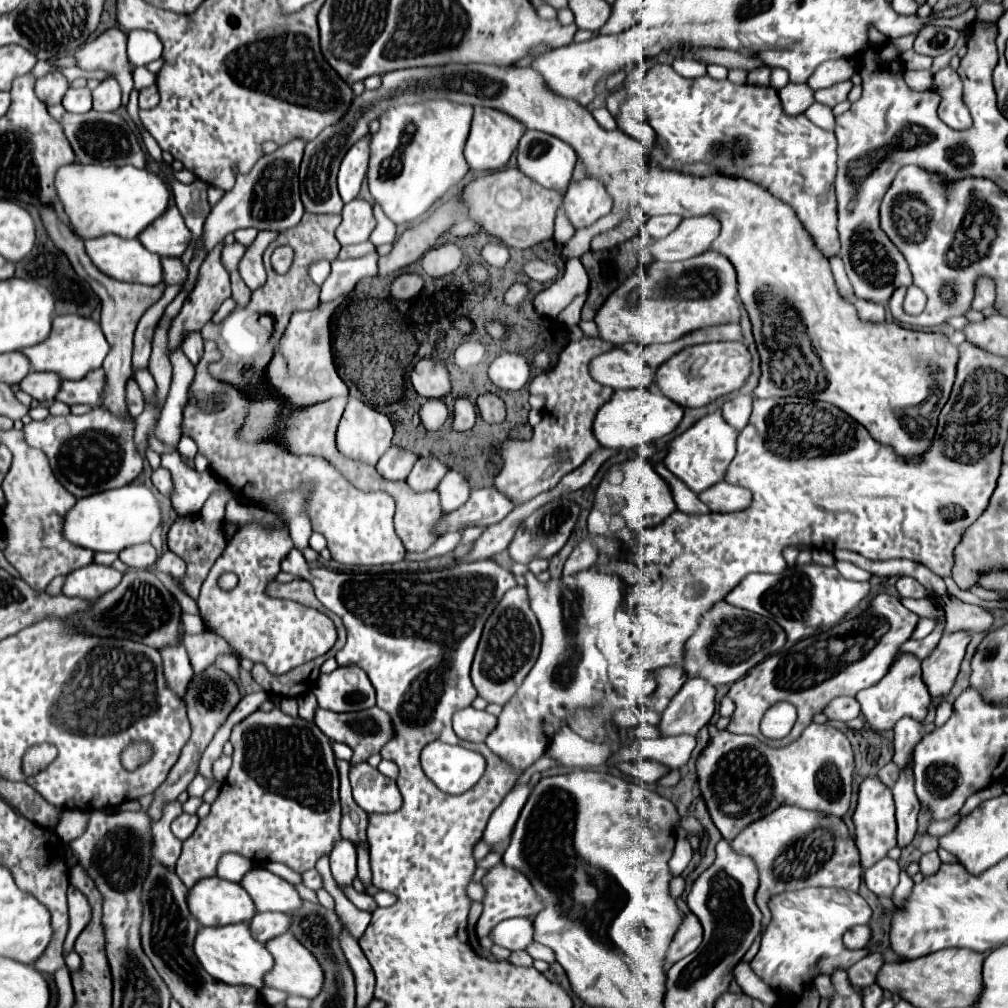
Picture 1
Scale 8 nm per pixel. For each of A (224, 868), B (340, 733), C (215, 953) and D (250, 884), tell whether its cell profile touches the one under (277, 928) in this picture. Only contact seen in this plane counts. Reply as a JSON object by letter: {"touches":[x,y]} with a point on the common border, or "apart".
{"A":"apart","B":"apart","C":{"touches":[253,936]},"D":{"touches":[273,911]}}

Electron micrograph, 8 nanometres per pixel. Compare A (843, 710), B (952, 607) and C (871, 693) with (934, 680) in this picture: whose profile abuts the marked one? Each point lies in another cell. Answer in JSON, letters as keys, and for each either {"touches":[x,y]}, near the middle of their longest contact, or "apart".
{"A":"apart","B":{"touches":[959,630]},"C":{"touches":[923,679]}}

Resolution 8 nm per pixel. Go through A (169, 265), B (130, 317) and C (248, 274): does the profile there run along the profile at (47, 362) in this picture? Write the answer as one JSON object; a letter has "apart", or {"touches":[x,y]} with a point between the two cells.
{"A":"apart","B":{"touches":[105,339]},"C":"apart"}

